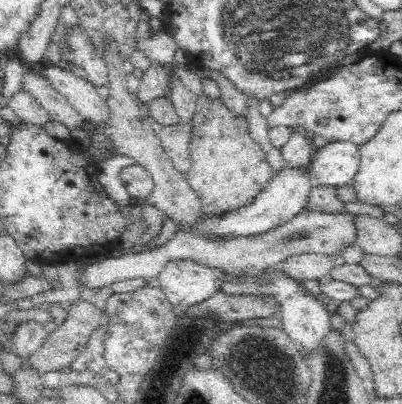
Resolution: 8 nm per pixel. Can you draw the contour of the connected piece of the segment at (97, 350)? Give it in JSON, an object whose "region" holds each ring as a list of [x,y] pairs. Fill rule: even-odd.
{"region":[[[105,319],[97,329],[91,332],[85,346],[86,350],[70,364],[72,370],[76,373],[89,371],[92,374],[104,375],[104,368],[108,368],[108,364],[103,360],[103,337],[107,330],[108,322]]]}

